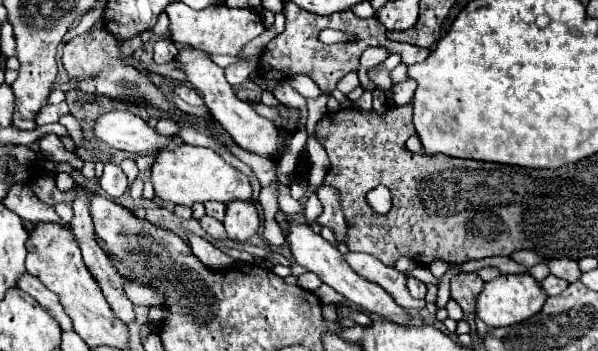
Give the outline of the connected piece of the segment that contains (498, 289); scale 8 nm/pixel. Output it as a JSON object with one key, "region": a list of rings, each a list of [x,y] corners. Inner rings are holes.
{"region":[[[517,274],[517,276],[499,276],[485,284],[483,294],[477,298],[477,316],[489,324],[491,328],[497,326],[513,326],[517,322],[527,320],[531,314],[537,314],[547,300],[547,292],[543,292],[541,284],[531,274]]]}

